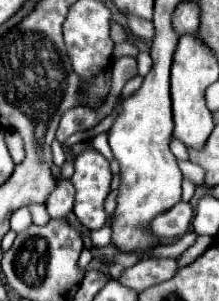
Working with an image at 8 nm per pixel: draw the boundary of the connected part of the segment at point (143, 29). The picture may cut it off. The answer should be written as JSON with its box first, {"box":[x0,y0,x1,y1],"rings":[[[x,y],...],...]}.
{"box":[127,16,154,42],"rings":[[[127,16],[129,18],[129,28],[131,33],[146,42],[149,42],[154,37],[154,26],[152,21],[148,21],[142,18],[133,18],[133,16]]]}

